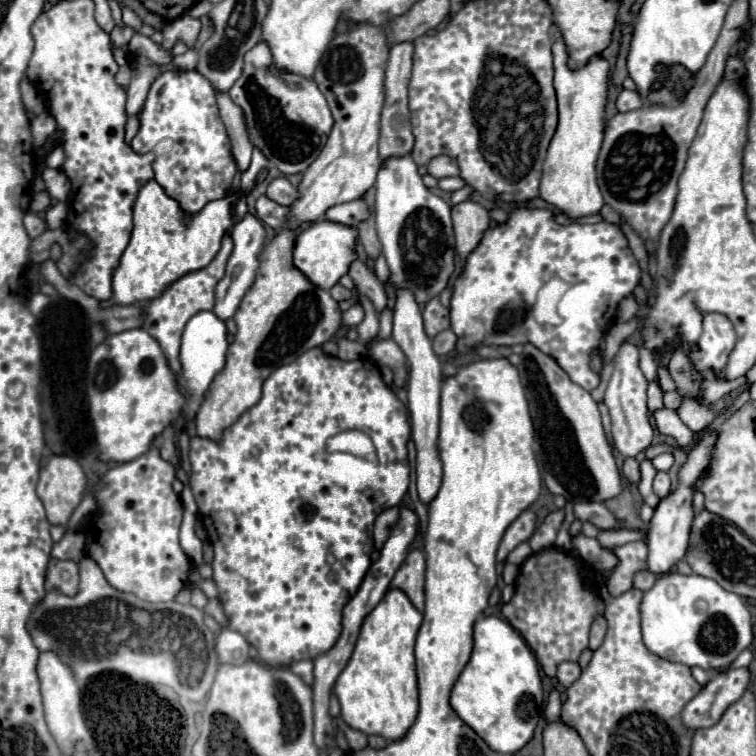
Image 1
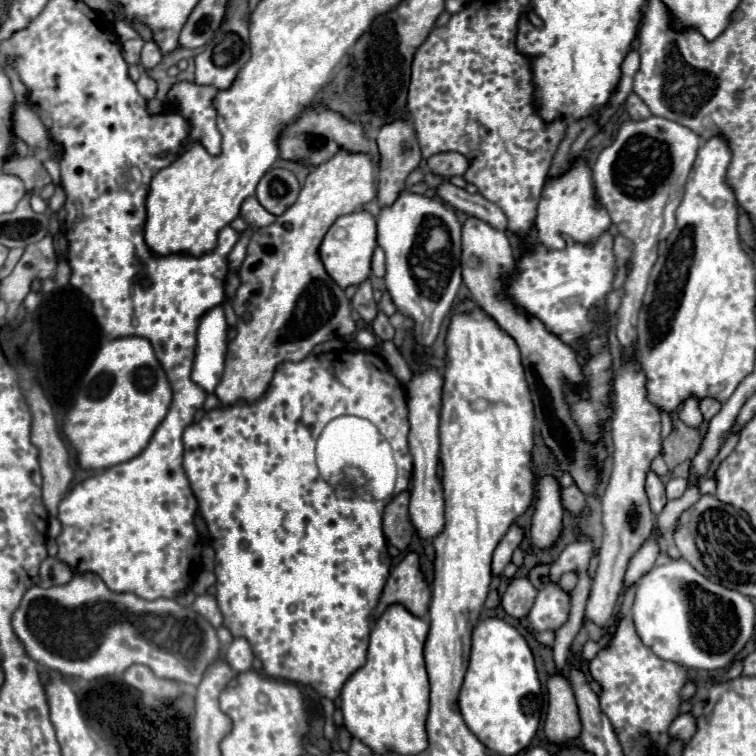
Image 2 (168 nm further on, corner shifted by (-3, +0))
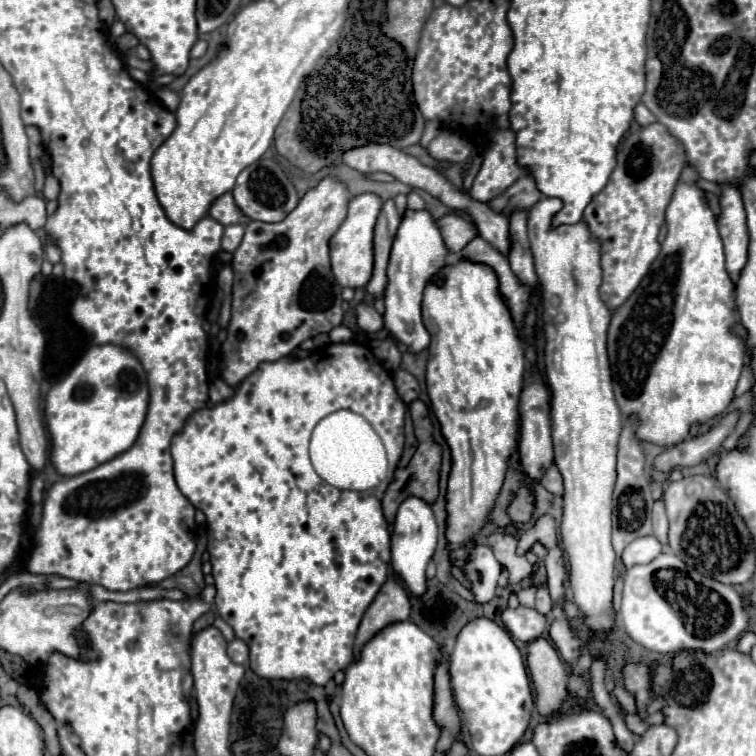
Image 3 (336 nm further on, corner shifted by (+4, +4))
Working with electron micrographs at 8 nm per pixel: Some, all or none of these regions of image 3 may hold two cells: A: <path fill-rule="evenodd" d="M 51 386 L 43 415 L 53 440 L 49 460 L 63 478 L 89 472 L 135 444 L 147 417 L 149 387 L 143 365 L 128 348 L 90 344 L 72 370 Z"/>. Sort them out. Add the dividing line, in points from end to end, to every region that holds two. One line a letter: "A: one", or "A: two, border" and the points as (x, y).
A: one

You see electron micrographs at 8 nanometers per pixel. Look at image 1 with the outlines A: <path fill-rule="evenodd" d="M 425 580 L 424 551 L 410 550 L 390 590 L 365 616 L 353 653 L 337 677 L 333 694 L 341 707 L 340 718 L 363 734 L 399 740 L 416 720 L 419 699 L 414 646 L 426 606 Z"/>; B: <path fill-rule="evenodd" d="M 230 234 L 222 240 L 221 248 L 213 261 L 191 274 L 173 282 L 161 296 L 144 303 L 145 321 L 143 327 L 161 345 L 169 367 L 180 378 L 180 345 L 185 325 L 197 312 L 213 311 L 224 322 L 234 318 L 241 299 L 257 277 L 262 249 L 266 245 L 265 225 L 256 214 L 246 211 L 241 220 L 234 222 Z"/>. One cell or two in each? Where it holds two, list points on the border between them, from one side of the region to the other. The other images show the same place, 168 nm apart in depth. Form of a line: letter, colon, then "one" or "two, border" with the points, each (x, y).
A: two, border (390, 587), (398, 587), (421, 613)
B: two, border (229, 234), (232, 247), (224, 265), (224, 273), (214, 287), (212, 310)

